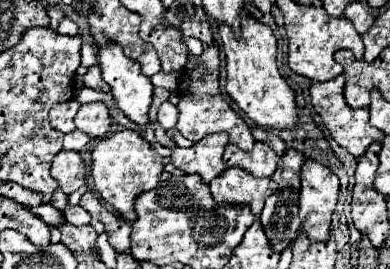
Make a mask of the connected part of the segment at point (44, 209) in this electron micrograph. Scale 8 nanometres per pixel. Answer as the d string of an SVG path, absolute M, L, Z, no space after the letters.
M51 204L30 207L30 210L51 226L60 227L65 222L64 216L62 218L62 212L55 209Z

